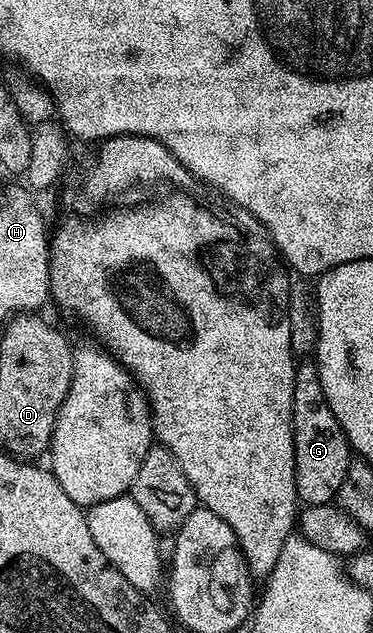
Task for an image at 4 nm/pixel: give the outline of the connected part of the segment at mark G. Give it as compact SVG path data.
M316 362L301 363L295 373L293 394L293 444L295 445L295 489L297 498L308 506L332 504L339 485L349 472L351 448L319 381Z

